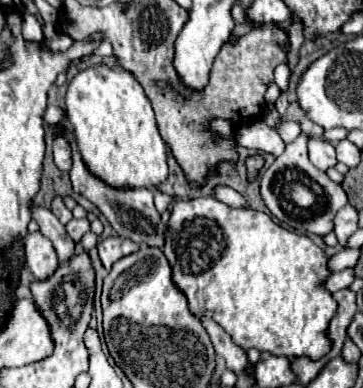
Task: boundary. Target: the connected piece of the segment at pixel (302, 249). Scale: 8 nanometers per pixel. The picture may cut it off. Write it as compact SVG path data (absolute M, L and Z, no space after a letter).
M213 196L175 200L167 230L163 254L173 270L173 284L185 294L189 310L195 316L211 316L243 350L257 348L275 356L309 356L313 360L329 352L325 326L337 310L331 292L321 282L329 276L327 256L309 236L285 230L269 214L253 208L231 208Z

